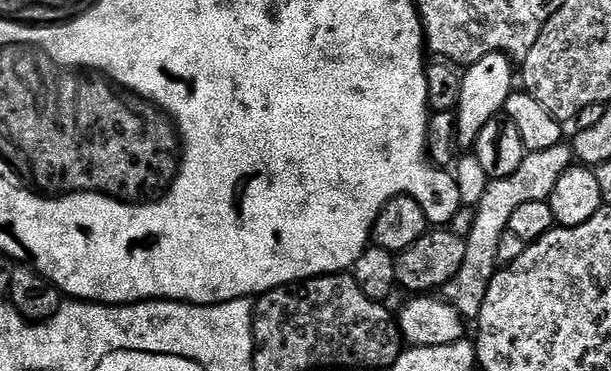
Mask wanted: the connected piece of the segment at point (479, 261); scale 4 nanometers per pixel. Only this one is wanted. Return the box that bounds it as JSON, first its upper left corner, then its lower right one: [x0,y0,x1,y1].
[442,144,573,320]

